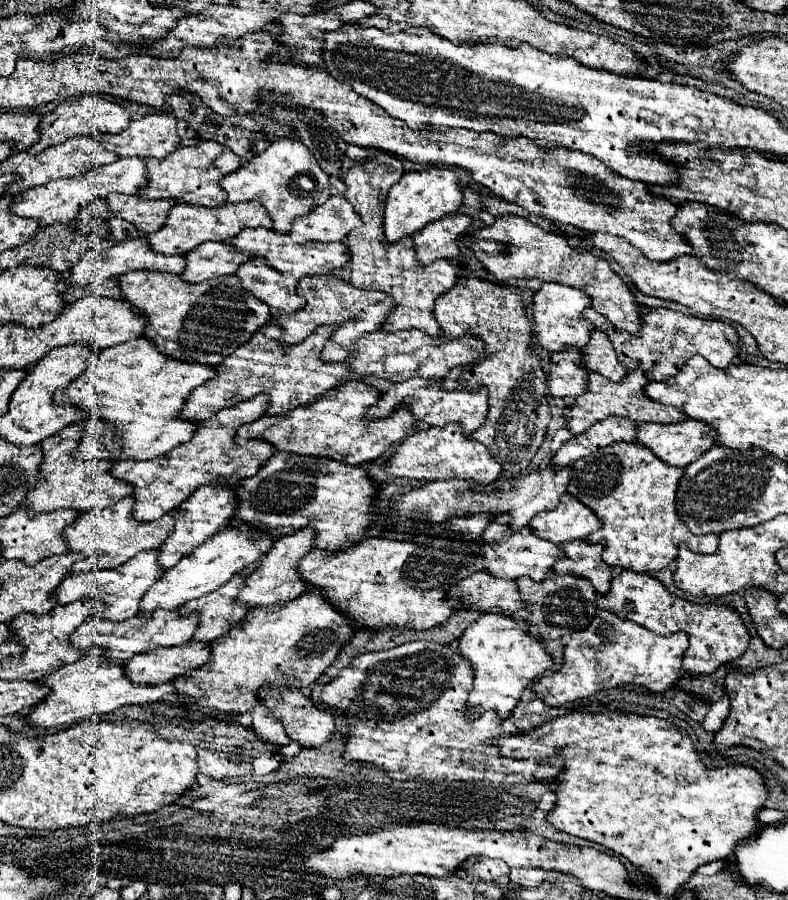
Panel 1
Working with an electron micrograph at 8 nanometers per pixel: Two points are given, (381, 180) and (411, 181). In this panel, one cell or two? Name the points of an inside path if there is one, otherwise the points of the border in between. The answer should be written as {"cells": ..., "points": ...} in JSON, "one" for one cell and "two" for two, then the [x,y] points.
{"cells":"two","points":[[406,173],[389,191],[384,210],[383,229],[387,241],[391,243],[399,241],[405,235],[414,236]]}

